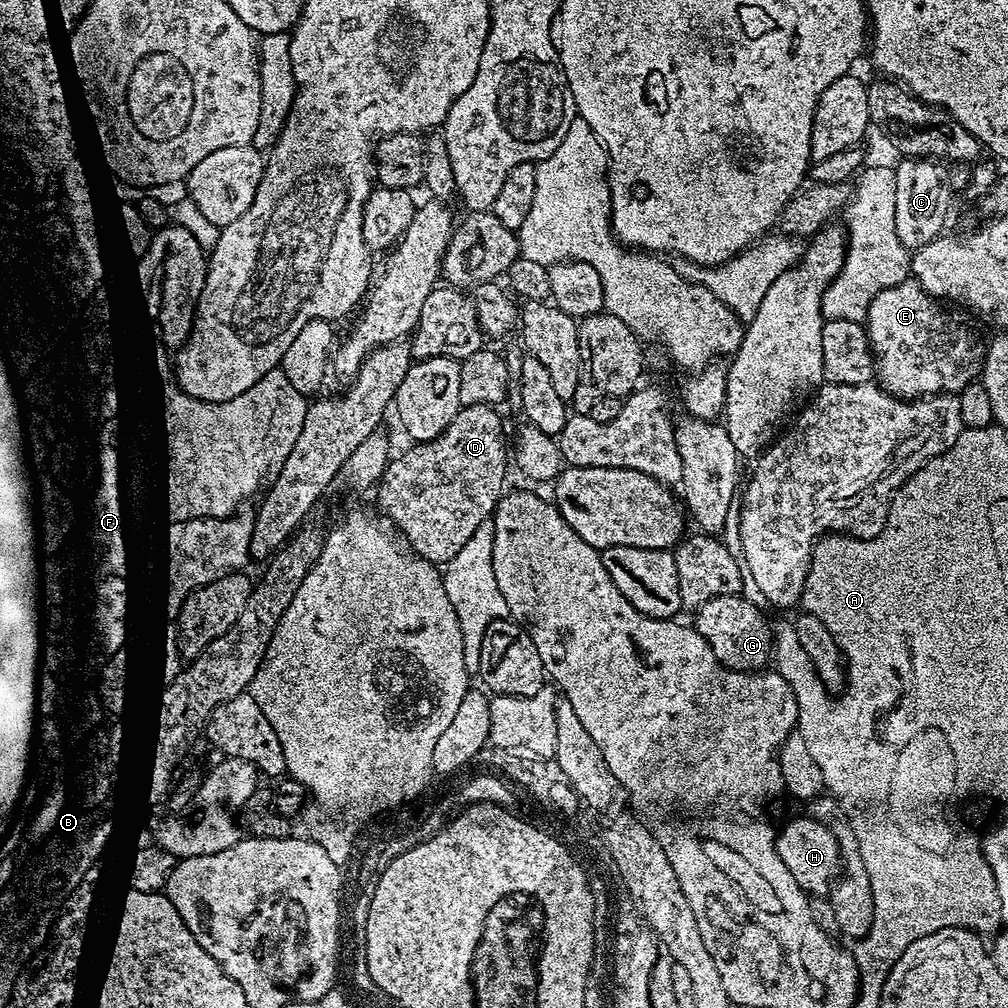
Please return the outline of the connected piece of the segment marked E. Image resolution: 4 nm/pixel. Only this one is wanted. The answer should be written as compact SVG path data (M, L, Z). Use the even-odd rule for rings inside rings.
M914 278L898 282L874 298L866 327L872 344L874 376L885 392L902 400L959 394L979 377L985 345L944 308Z

